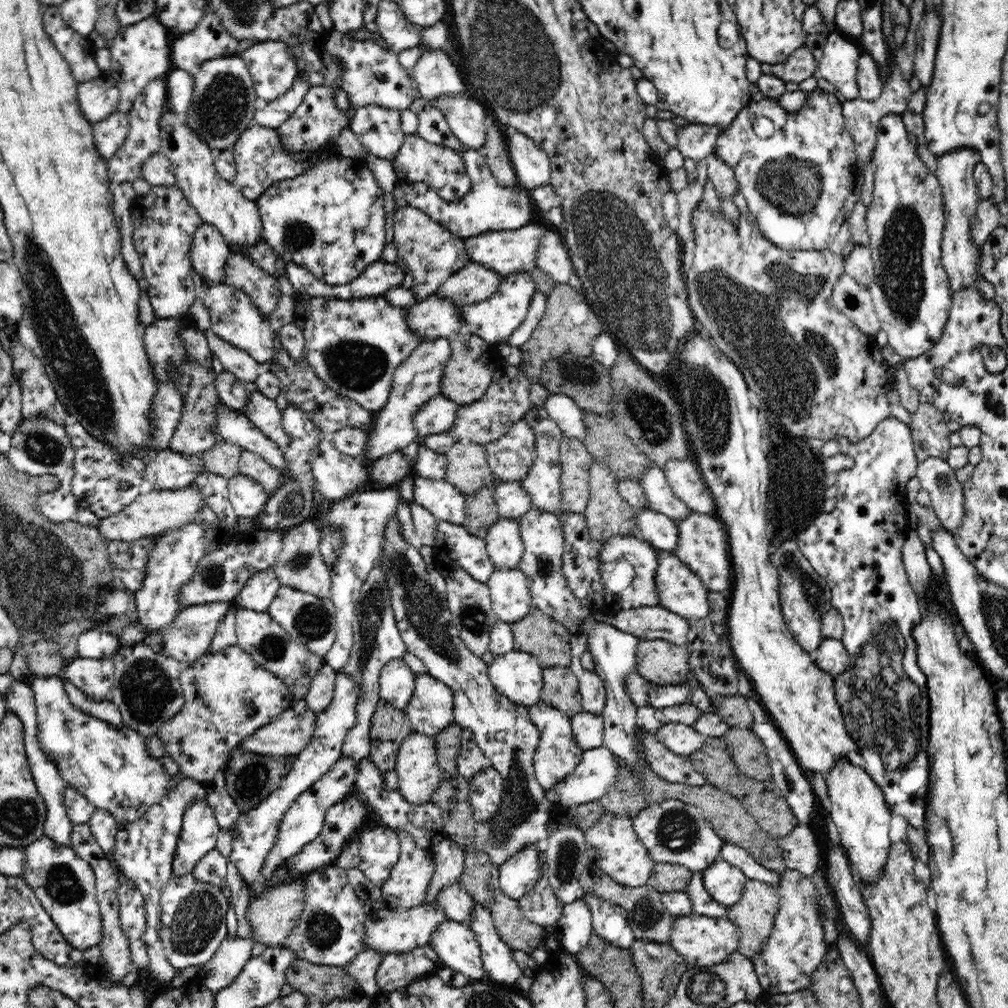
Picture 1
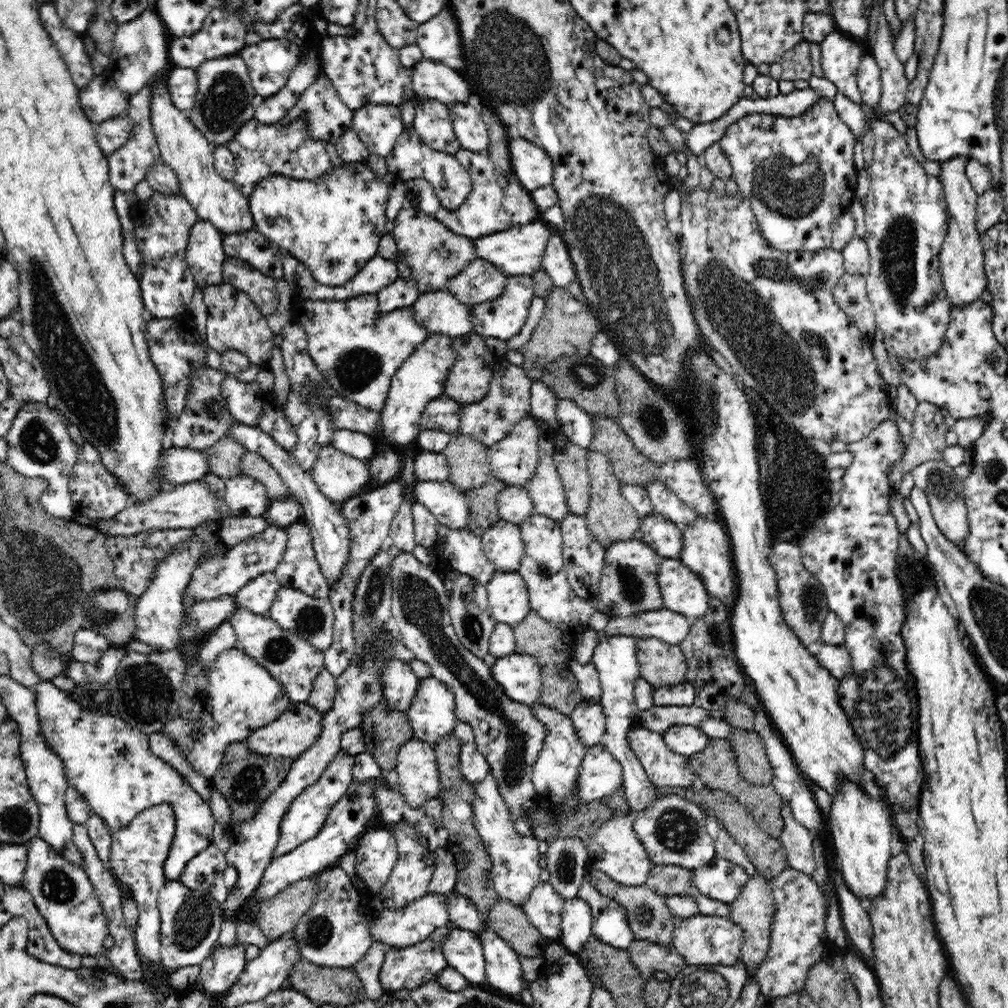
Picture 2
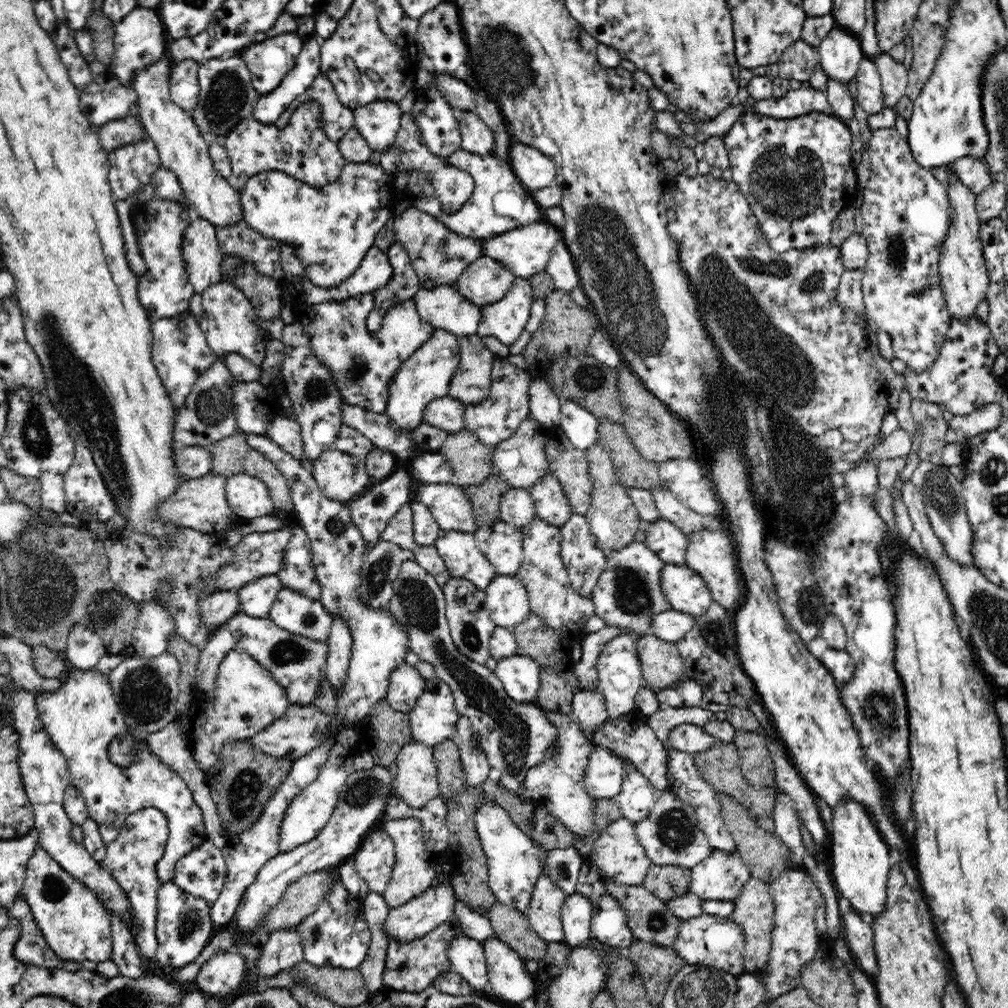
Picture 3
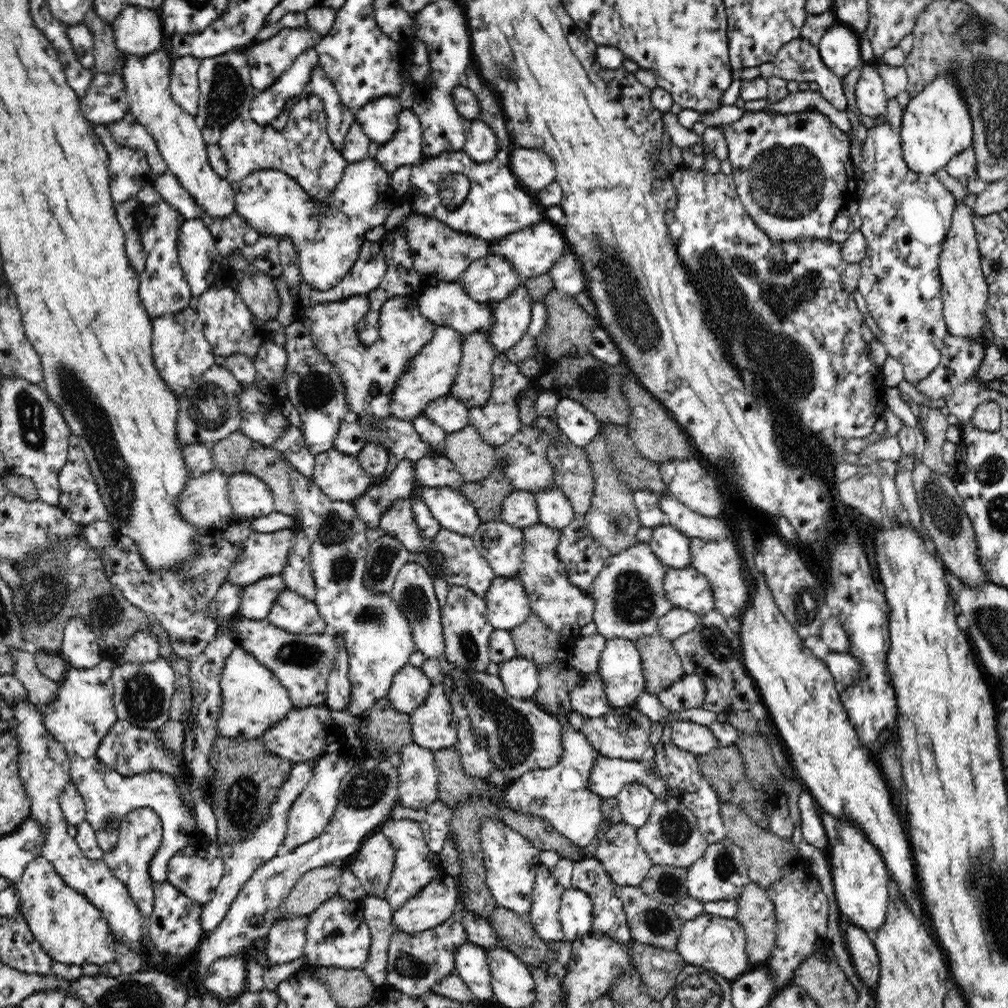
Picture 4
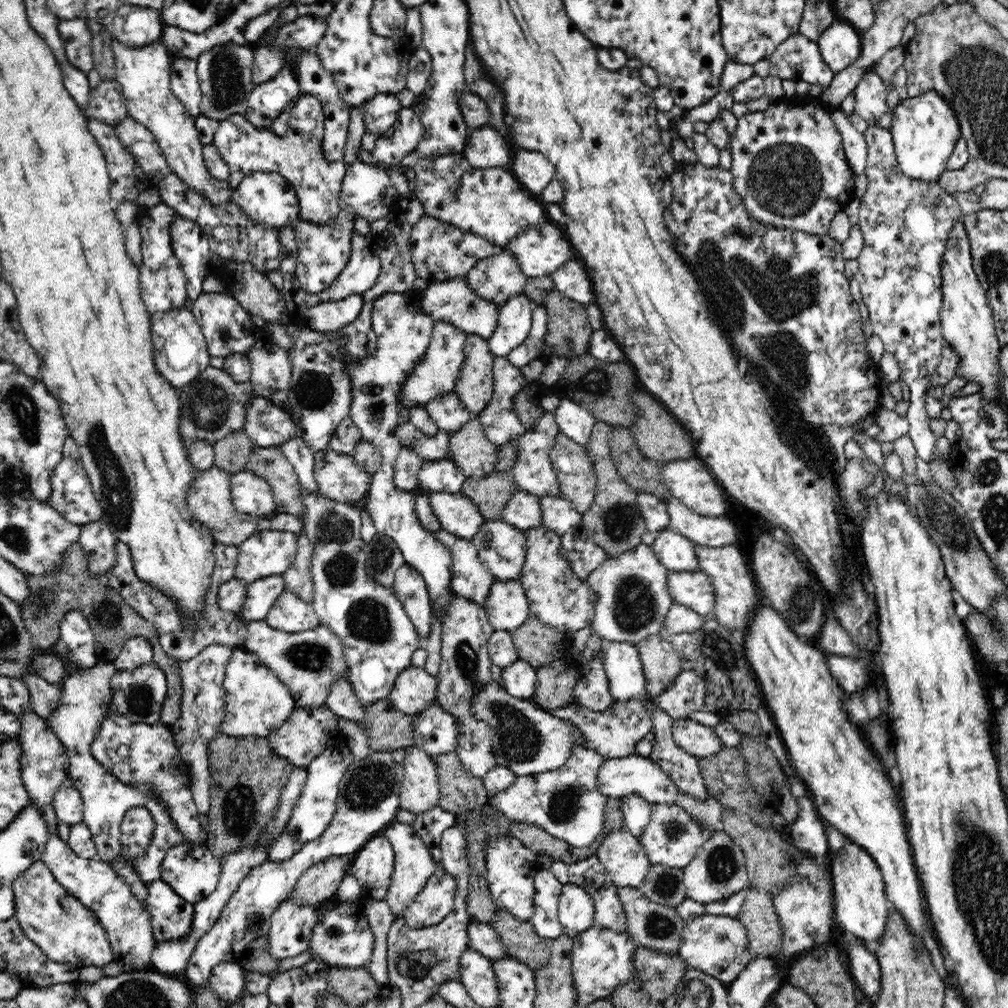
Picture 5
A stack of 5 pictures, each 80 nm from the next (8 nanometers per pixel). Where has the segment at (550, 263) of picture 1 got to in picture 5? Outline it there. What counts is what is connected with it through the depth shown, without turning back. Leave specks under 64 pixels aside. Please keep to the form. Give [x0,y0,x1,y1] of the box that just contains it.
[551,257,595,306]

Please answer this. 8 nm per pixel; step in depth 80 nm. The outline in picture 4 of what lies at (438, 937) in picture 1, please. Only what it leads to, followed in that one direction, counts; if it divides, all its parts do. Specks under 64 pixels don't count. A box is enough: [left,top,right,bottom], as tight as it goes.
[455,944,496,1005]

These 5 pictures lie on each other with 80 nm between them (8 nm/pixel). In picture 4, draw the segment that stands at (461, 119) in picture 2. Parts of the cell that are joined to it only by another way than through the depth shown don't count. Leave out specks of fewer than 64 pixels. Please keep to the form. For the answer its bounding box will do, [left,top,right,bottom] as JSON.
[463,122,500,163]

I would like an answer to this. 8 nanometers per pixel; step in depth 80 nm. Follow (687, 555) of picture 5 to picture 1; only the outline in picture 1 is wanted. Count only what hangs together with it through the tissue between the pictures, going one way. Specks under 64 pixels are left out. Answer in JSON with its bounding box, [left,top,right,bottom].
[637,509,679,554]

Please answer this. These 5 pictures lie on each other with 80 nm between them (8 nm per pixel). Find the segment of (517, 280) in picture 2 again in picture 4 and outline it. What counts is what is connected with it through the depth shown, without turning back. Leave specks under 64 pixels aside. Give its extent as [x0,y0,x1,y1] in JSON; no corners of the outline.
[488,285,533,354]

